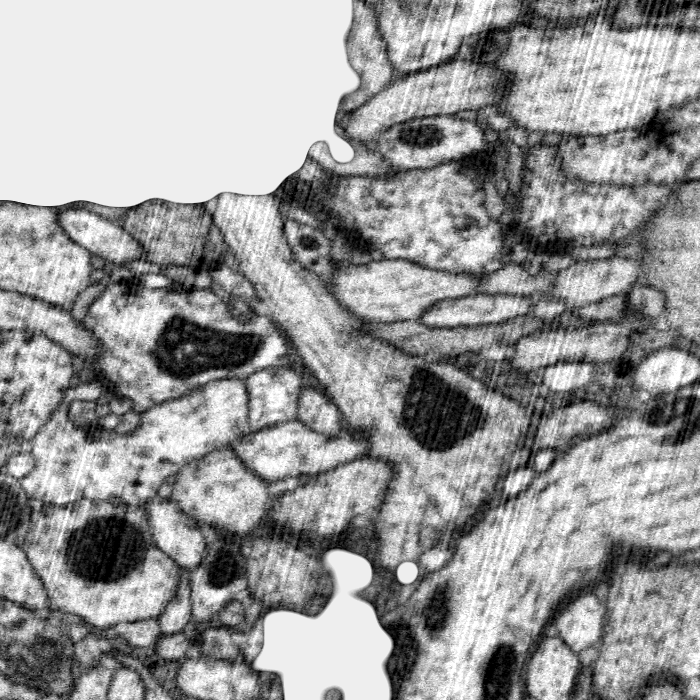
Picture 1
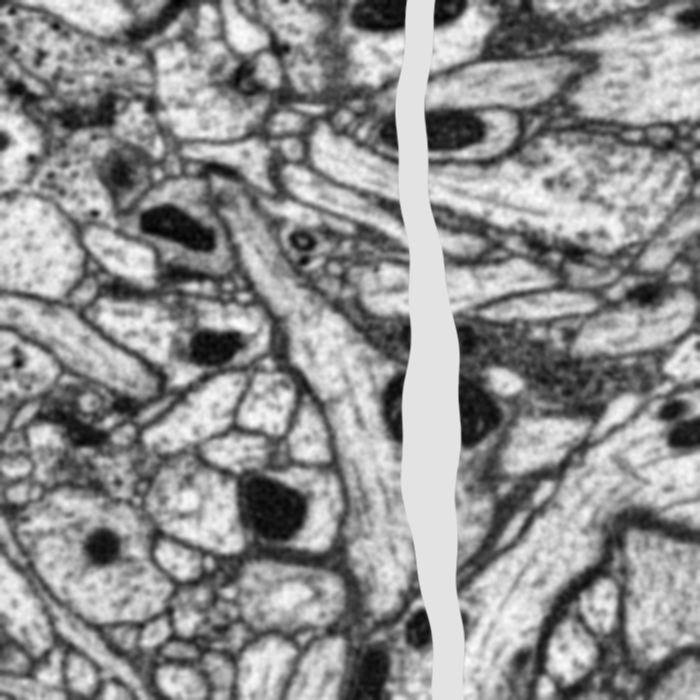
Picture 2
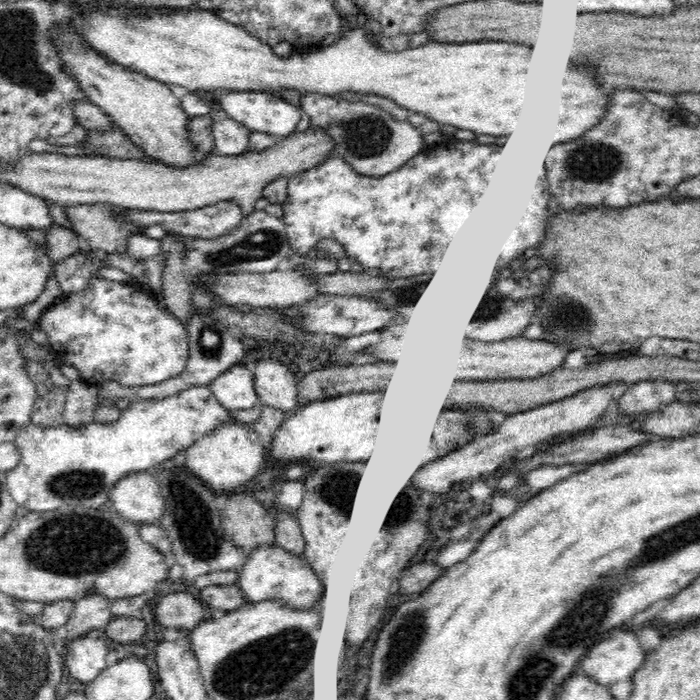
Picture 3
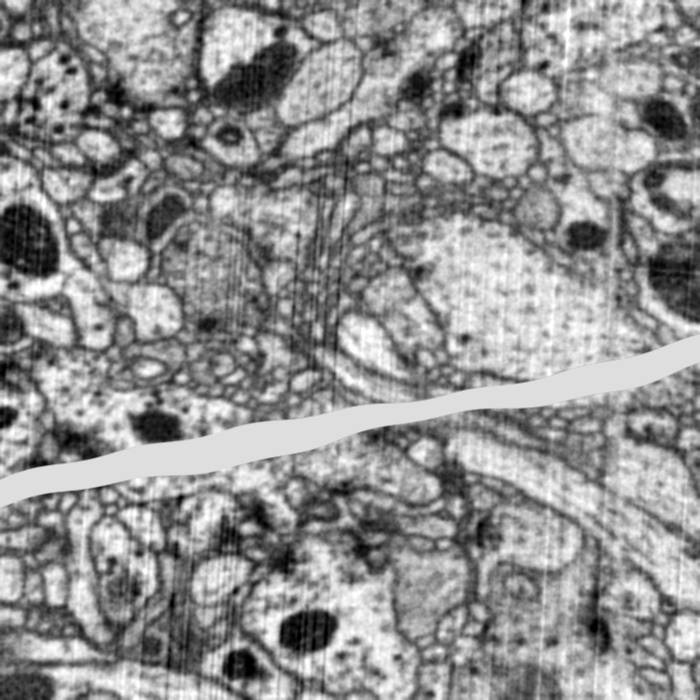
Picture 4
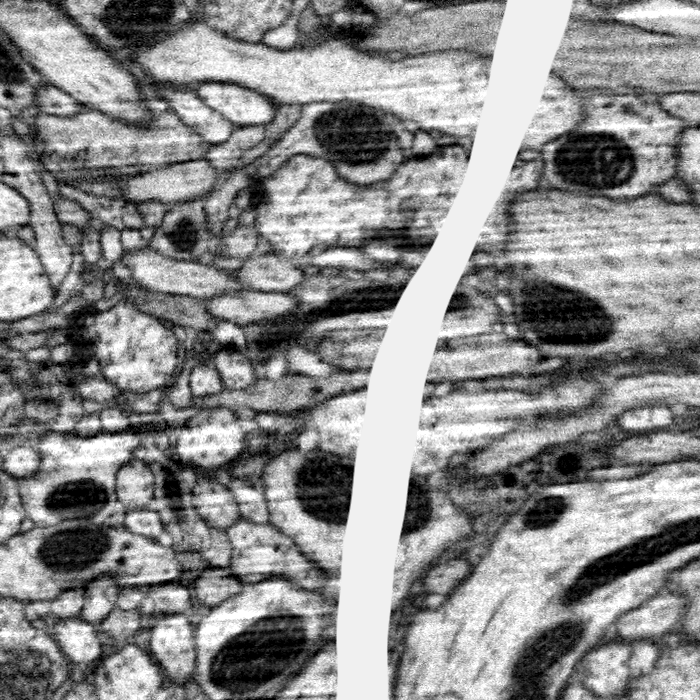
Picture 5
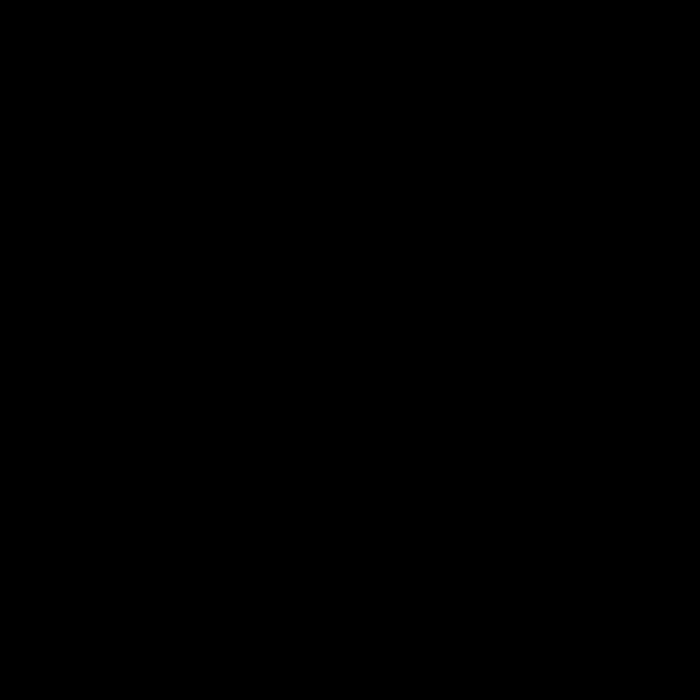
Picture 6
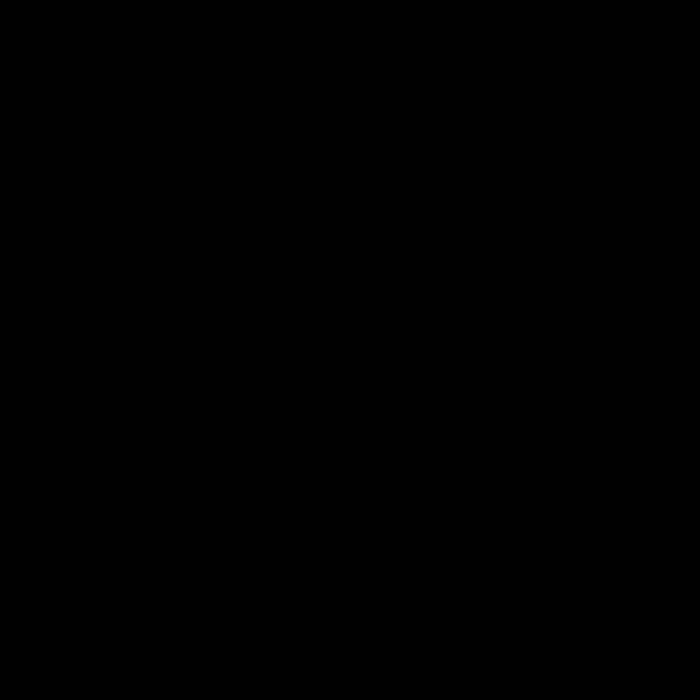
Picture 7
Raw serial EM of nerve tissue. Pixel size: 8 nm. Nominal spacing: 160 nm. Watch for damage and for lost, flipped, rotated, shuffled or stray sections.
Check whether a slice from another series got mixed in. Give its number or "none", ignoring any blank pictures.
4

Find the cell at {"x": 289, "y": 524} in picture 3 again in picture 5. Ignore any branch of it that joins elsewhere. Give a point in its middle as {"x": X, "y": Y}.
{"x": 252, "y": 505}

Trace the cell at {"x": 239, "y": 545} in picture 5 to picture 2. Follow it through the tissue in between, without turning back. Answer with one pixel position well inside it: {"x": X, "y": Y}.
{"x": 264, "y": 666}

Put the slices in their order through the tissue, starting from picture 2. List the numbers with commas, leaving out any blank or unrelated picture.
2, 1, 3, 5

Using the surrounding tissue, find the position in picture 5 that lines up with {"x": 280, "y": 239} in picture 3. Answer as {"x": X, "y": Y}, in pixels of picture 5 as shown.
{"x": 267, "y": 237}

